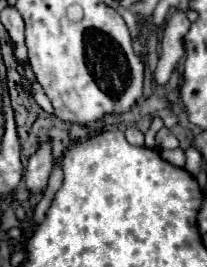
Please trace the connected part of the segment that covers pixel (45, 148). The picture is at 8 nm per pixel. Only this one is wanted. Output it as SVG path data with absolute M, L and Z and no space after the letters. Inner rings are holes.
M44 139L38 147L38 151L30 157L24 173L24 183L32 193L42 193L46 189L50 171L54 167L54 155L52 155L52 141Z

